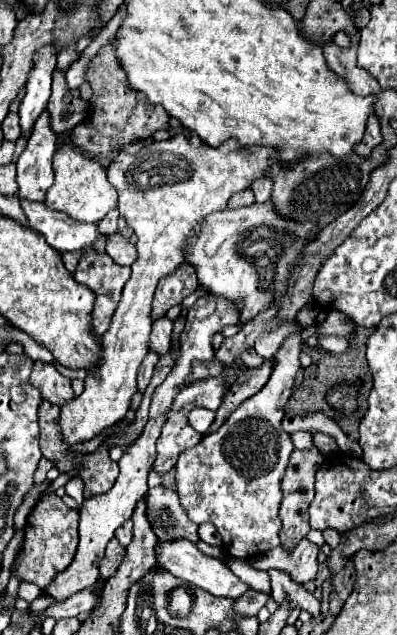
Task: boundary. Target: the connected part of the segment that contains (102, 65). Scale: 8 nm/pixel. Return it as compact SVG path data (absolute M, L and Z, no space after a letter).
M109 43L99 49L99 53L89 63L87 71L87 83L93 89L93 97L89 99L89 117L87 121L81 121L71 131L71 143L81 149L83 153L91 157L103 157L113 151L121 151L125 145L133 145L137 141L143 141L145 137L151 137L159 129L169 129L169 113L161 109L161 105L153 105L145 99L145 93L135 91L127 83L127 73L123 71L117 55L115 55L117 43Z

